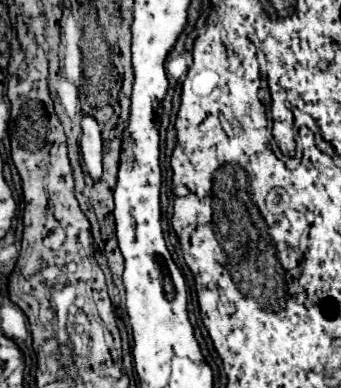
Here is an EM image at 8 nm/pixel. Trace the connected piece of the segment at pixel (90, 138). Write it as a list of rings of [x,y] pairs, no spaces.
[[[82,115],[82,141],[80,141],[82,157],[88,167],[88,173],[94,179],[100,179],[102,175],[102,137],[100,127],[94,117]]]

